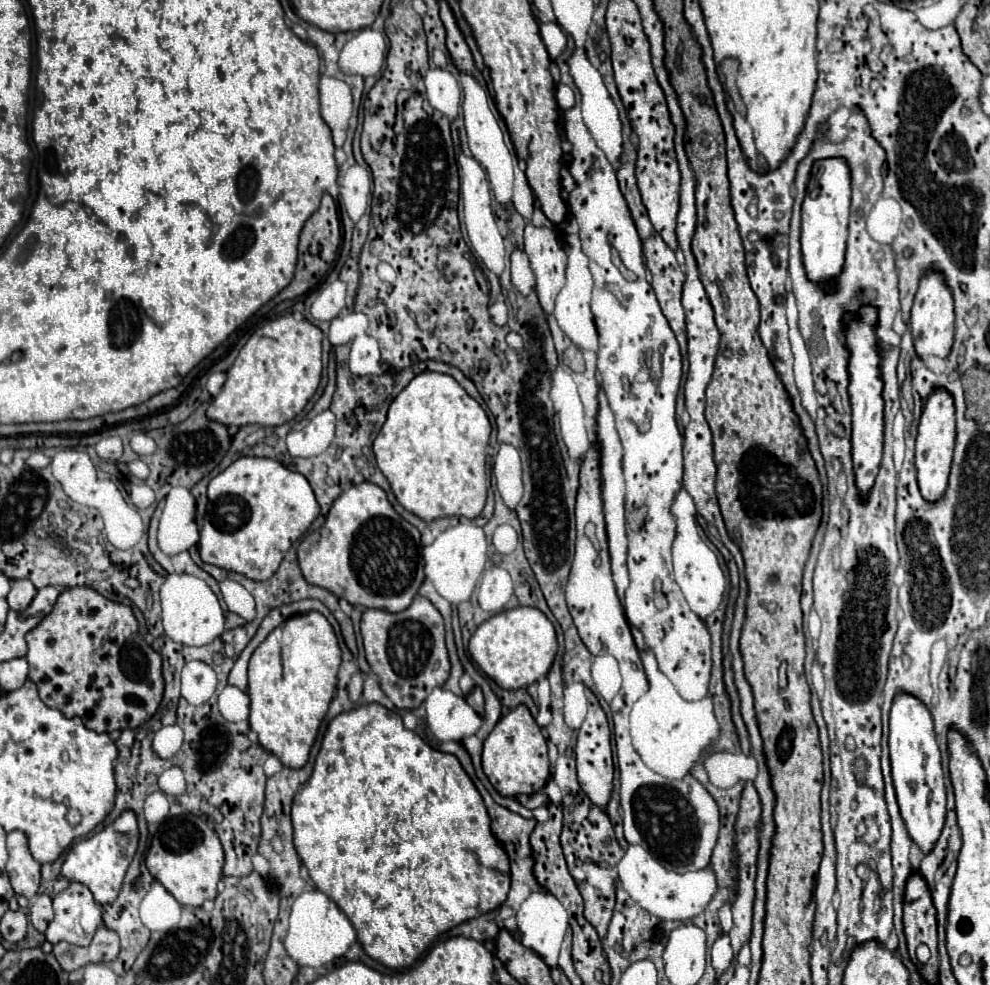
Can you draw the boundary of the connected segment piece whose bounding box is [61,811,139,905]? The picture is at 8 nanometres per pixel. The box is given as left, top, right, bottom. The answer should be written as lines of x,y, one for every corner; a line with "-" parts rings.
123,811
111,825
107,825
103,831
95,833
93,837
77,841
69,855
67,861
61,867
61,875
69,881
79,881
87,885
95,897
97,903
113,903
115,897
119,895
123,877
127,873
129,863
135,857
139,845
139,829
137,829
137,815
133,811

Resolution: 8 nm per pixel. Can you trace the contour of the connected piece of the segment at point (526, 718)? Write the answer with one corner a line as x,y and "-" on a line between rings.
525,705
509,711
499,719
497,727
489,733
483,743
483,771
489,777
491,785
503,797
531,795
543,789
549,779
549,759
547,759
547,741
541,733
541,727
535,723
531,711

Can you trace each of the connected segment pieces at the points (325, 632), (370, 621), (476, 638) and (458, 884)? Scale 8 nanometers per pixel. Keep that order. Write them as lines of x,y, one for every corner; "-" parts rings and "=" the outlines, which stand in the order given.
309,611
309,613
301,613
301,615
293,615
289,617
287,621
283,621
279,627
275,627
267,639
255,649
251,661
249,661
249,699
251,699
251,715
249,715
249,725
251,729
257,733
259,737
259,743
273,755
279,757
279,761
285,765
285,767
303,767
309,759
309,751
311,751
311,745
315,743
315,737
317,737
317,731
319,731
319,725
329,709
329,699
333,697
335,693
335,685
337,685
337,673
339,673
339,665
341,665
341,649
339,649
339,641
337,641
337,635
331,627
331,623
325,619
325,615
321,615
319,611
=
417,595
401,613
367,609
361,619
361,635
371,671
381,677
381,689
399,709
417,709
429,691
441,687
451,673
441,613
425,597
=
537,607
501,611
481,623
469,641
473,661
503,689
521,689
547,675
557,653
553,623
=
379,703
361,705
357,709
337,715
329,723
323,743
321,743
321,751
315,759
313,775
309,777
309,783
305,783
305,787
301,787
293,799
291,817
293,817
293,827
295,827
295,839
293,839
295,849
301,861
305,863
312,883
315,883
315,887
323,891
329,899
333,899
339,905
339,909
347,915
347,919
353,923
357,931
357,939
363,945
365,953
389,969
410,968
441,933
457,927
463,921
469,921
473,917
479,917
483,913
497,909
507,899
507,891
511,885
509,857
505,855
505,851
501,851
501,843
493,839
491,819
485,809
483,797
475,789
469,775
463,771
459,759
455,755
441,753
429,747
415,731
403,727
399,713

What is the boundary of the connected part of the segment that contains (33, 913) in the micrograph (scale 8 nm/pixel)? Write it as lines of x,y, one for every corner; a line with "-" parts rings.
39,893
35,899
31,899
31,905
27,909
27,917
31,925
37,931
45,931
47,925
53,921
53,907
51,907
51,897
45,893

